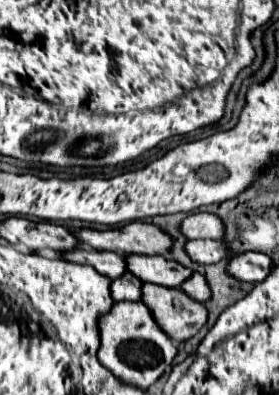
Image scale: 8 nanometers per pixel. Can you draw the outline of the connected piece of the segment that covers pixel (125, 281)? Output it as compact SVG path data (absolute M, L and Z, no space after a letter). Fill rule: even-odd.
M124 273L122 277L112 281L112 297L116 301L140 301L142 299L142 283L136 275Z

